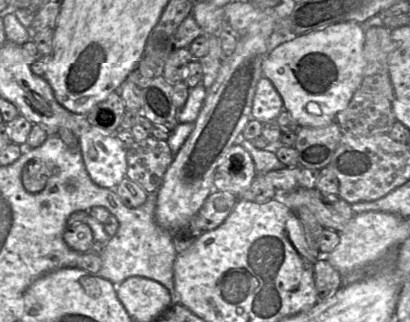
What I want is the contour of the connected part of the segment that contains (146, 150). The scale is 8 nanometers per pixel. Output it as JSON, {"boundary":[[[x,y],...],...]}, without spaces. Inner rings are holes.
{"boundary":[[[149,136],[135,141],[127,150],[126,177],[137,182],[148,194],[156,193],[173,158],[166,140]]]}

